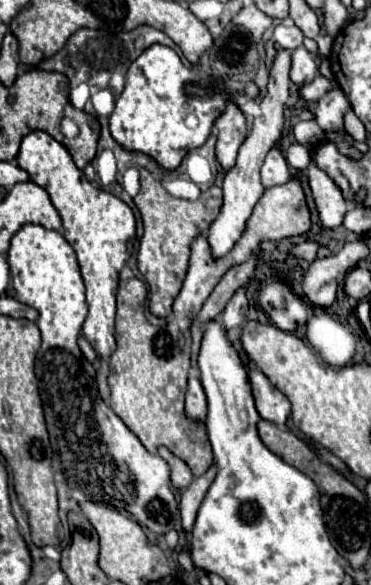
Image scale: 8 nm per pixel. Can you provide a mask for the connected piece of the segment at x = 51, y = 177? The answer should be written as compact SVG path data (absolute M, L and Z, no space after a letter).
M31 131L27 137L23 137L17 165L29 173L33 183L49 193L53 207L61 215L63 237L77 253L81 277L87 289L89 313L81 333L97 355L107 359L115 351L115 293L119 271L131 255L129 245L133 245L135 239L135 215L121 199L99 187L93 187L75 167L69 151L43 131Z

